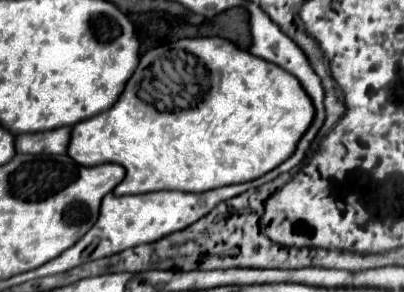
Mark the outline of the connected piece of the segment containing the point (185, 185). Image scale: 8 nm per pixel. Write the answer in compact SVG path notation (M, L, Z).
M182 38L182 40L176 40L172 44L162 44L162 46L156 46L156 48L148 50L140 58L140 64L134 70L134 74L130 76L130 80L126 82L124 92L120 94L118 102L110 110L106 110L98 116L92 116L88 120L82 120L82 122L72 126L68 156L72 160L76 160L78 164L82 164L82 166L98 166L98 164L110 164L110 162L124 166L126 168L126 178L118 184L118 188L114 188L114 196L146 194L146 192L156 192L156 190L206 192L206 190L214 190L214 188L220 188L220 186L230 186L230 184L242 184L242 182L256 180L256 178L264 176L266 172L270 172L272 168L276 168L278 164L282 164L282 160L286 160L294 152L300 136L306 132L308 124L312 122L312 116L314 116L314 106L312 106L310 98L306 96L300 82L292 74L288 74L286 70L282 70L276 64L270 64L266 60L260 60L260 58L252 56L246 50L240 50L230 40L224 40L224 38Z

